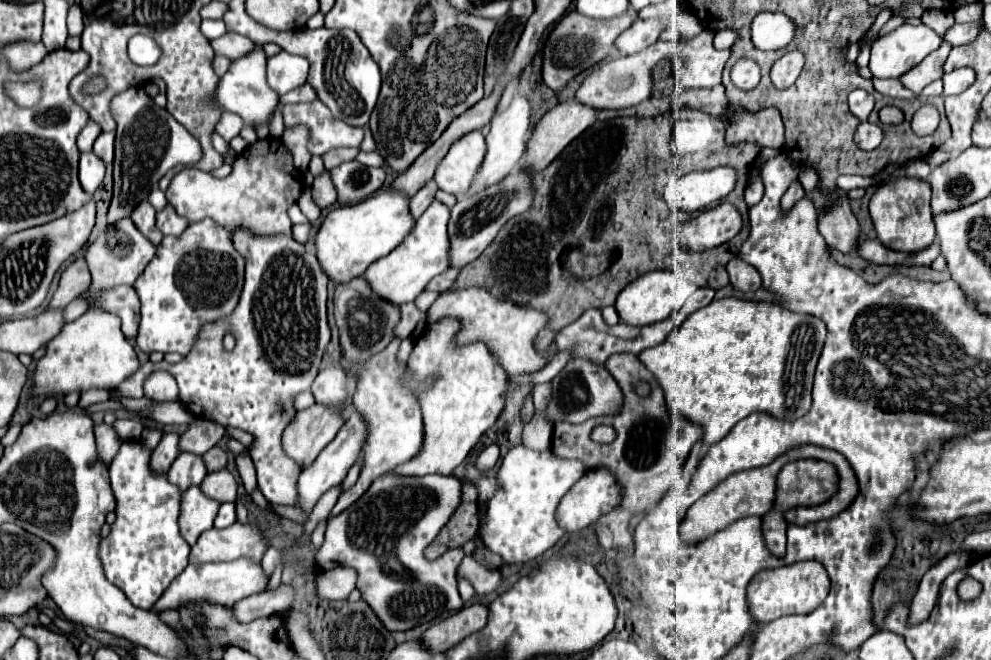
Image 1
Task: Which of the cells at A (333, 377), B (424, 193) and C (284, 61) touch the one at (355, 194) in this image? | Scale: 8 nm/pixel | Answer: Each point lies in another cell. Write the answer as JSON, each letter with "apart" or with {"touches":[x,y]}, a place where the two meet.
{"A":"apart","B":"apart","C":"apart"}

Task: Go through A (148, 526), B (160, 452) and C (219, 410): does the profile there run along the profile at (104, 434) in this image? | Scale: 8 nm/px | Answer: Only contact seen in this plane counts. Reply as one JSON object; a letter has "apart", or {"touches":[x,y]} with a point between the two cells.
{"A":{"touches":[116,453]},"B":"apart","C":"apart"}

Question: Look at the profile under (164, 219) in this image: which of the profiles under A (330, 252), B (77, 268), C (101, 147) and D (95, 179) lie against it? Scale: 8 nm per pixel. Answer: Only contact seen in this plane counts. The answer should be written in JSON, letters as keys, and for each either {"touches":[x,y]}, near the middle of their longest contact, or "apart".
{"A":"apart","B":"apart","C":"apart","D":"apart"}

